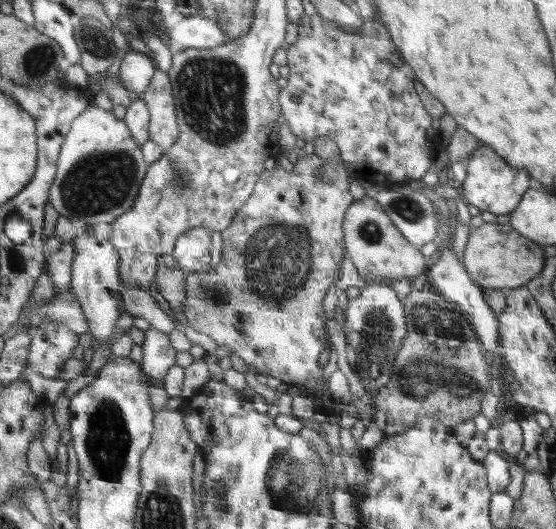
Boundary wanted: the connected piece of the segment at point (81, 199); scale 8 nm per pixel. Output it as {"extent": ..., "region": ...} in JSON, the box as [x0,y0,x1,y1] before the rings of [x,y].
{"extent":[51,105,150,226],"region":[[[92,105],[74,122],[63,144],[57,179],[51,191],[51,201],[55,209],[81,226],[93,224],[114,225],[121,216],[132,210],[141,195],[142,185],[149,175],[150,165],[145,160],[145,150],[138,144],[126,118],[120,119],[114,111]]]}

